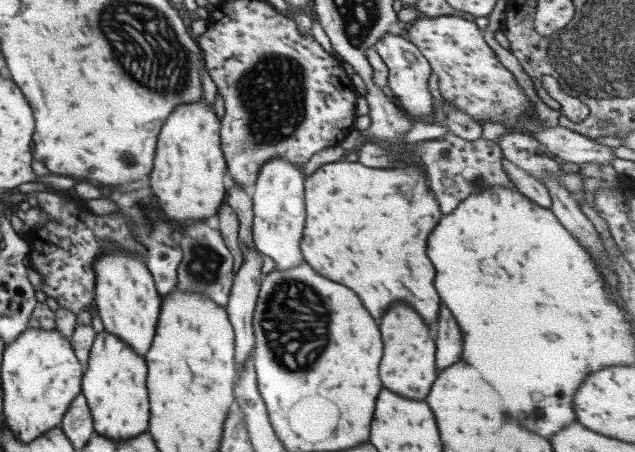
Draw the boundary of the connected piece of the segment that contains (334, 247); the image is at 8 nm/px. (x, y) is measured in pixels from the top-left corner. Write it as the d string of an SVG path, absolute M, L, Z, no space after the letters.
M336 161L322 164L314 171L311 176L303 178L305 220L299 251L304 262L316 270L316 274L356 292L358 300L374 320L378 320L394 302L402 302L414 308L422 322L430 326L438 316L440 304L432 286L434 270L424 254L424 246L426 236L440 220L441 212L428 186L424 165L398 164L392 169L374 170L360 164Z

